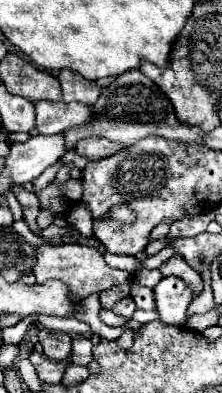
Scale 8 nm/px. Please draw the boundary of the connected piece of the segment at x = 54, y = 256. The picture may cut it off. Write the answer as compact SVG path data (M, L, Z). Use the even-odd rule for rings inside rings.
M42 244L42 246L36 246L36 262L32 266L32 274L36 276L38 284L44 284L50 278L62 280L64 284L70 286L72 298L76 298L76 300L82 300L94 292L100 294L100 292L104 292L116 284L124 284L128 280L128 272L110 268L96 248L82 246L82 244L62 244L62 246Z

